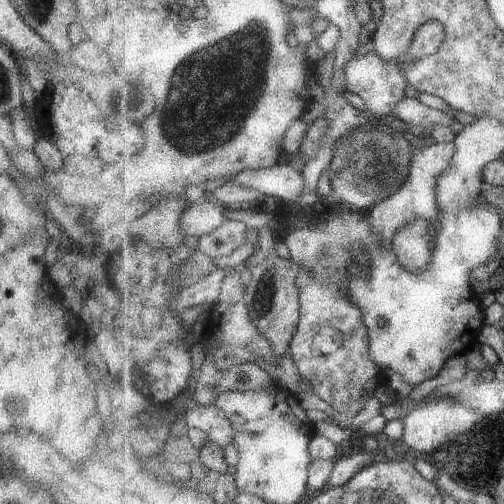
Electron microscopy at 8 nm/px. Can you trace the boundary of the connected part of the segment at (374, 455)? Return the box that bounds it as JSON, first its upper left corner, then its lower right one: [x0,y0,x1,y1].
[329,450,382,487]

